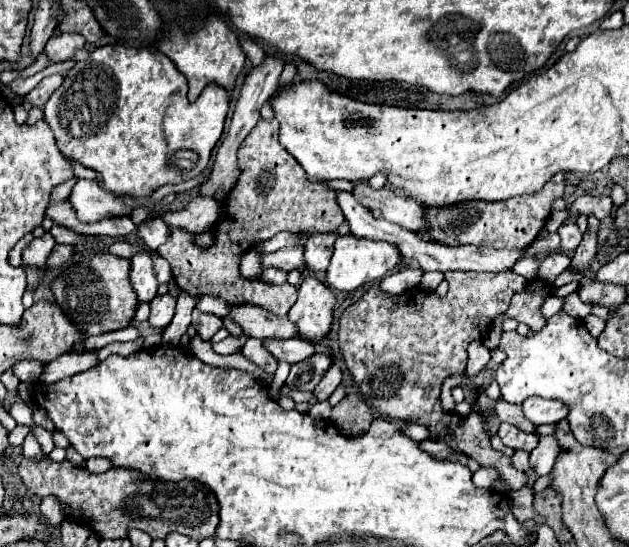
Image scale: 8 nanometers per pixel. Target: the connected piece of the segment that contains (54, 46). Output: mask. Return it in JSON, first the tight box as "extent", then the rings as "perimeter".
{"extent":[45,34,85,62],"perimeter":[[[59,34],[47,42],[45,54],[51,62],[65,62],[65,60],[71,60],[83,48],[83,44],[85,44],[85,38],[77,34]]]}

